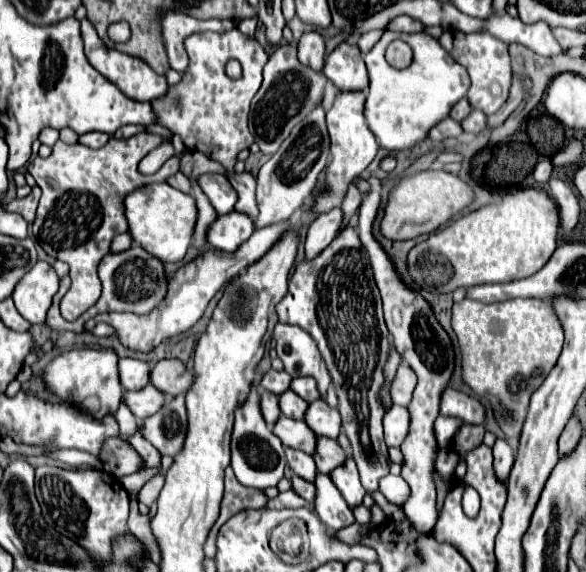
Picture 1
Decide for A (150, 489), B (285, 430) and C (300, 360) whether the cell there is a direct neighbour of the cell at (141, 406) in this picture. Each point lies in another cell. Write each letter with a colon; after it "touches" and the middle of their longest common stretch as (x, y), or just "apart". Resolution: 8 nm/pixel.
A: apart
B: apart
C: apart

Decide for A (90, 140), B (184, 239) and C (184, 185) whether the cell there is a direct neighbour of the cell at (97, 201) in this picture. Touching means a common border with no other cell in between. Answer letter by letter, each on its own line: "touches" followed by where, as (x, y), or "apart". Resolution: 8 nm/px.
A: touches (95, 148)
B: touches (132, 192)
C: touches (172, 175)

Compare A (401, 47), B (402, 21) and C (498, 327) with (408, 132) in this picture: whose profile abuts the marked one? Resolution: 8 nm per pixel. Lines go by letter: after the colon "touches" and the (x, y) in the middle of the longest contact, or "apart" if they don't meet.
A: touches (391, 64)
B: touches (404, 32)
C: apart

